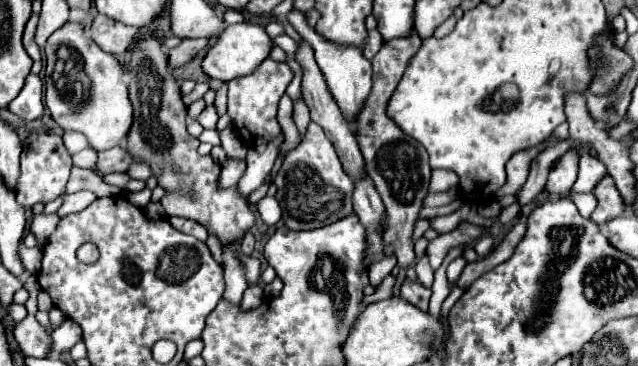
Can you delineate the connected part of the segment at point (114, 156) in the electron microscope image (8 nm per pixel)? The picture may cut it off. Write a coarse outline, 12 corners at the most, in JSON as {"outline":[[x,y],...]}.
{"outline":[[124,148],[98,152],[100,176],[126,172],[132,158]]}

